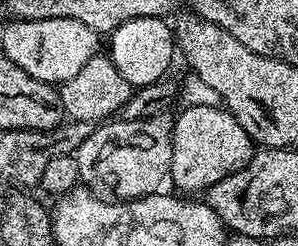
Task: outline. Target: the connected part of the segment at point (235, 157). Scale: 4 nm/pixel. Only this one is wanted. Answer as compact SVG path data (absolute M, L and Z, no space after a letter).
M190 106L174 118L174 143L169 181L182 190L204 192L216 180L243 170L256 153L256 143L229 110L218 106Z

